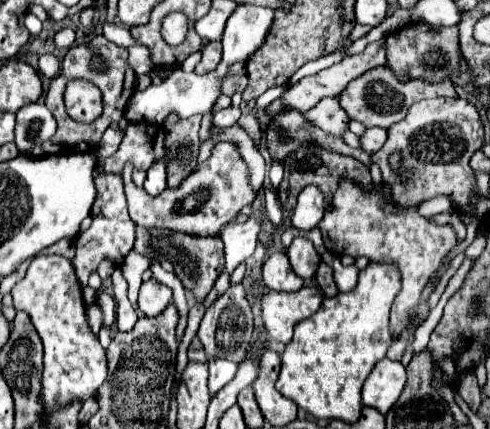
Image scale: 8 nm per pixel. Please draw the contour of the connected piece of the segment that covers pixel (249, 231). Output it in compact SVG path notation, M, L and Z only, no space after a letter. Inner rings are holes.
M264 207L258 211L250 211L250 219L244 225L226 225L220 231L220 239L224 241L224 257L226 257L226 271L232 273L240 263L244 263L256 249L260 219Z

